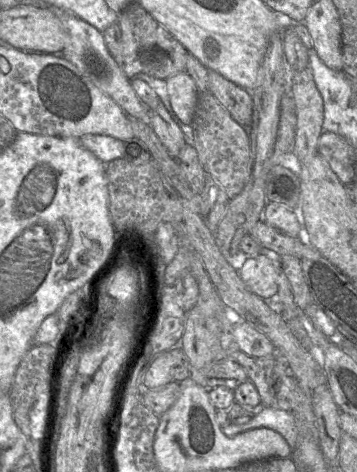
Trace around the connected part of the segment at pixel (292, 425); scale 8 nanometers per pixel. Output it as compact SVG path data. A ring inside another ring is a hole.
M264 407L264 409L248 423L230 424L224 427L222 431L226 436L233 437L259 428L267 428L278 432L293 449L293 454L294 451L297 450L299 432L294 414L279 408Z

